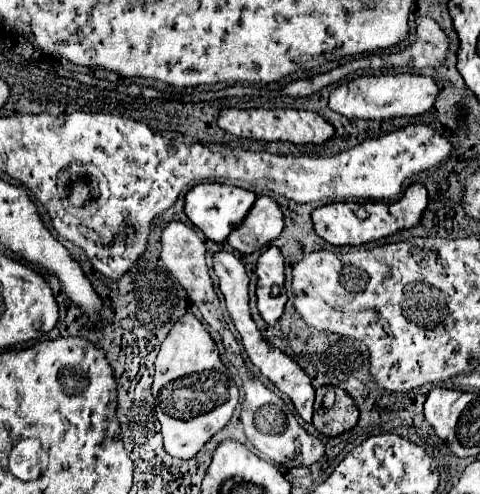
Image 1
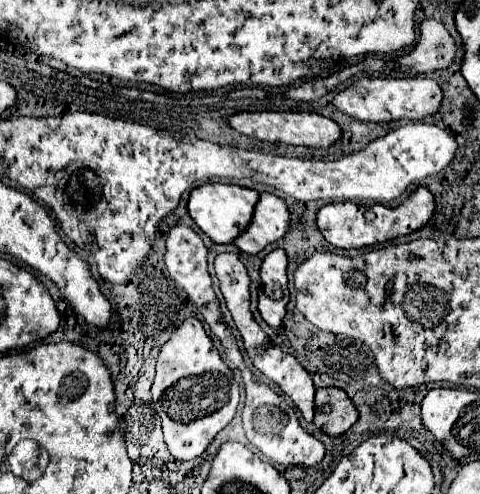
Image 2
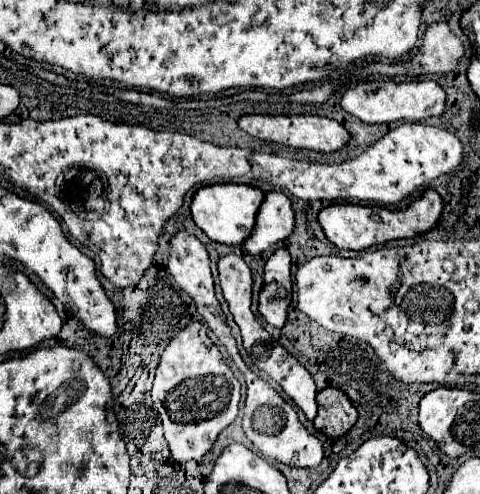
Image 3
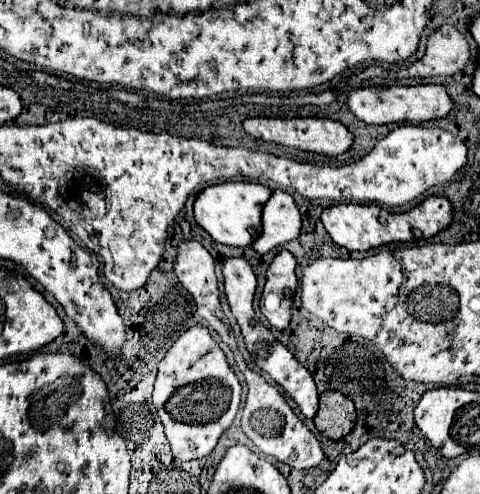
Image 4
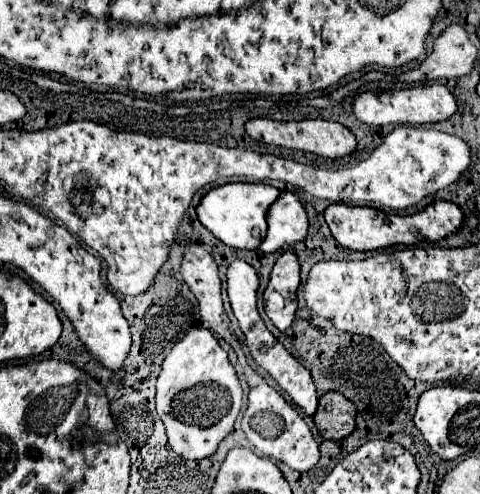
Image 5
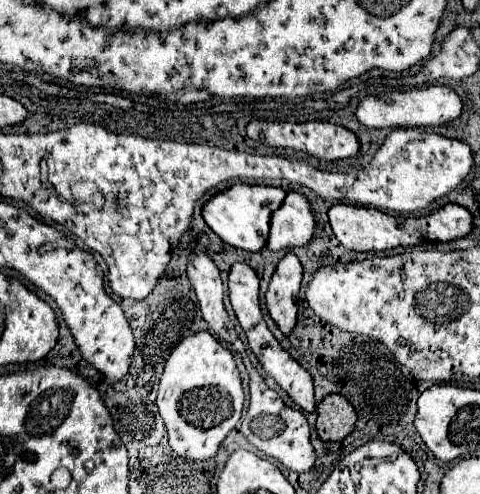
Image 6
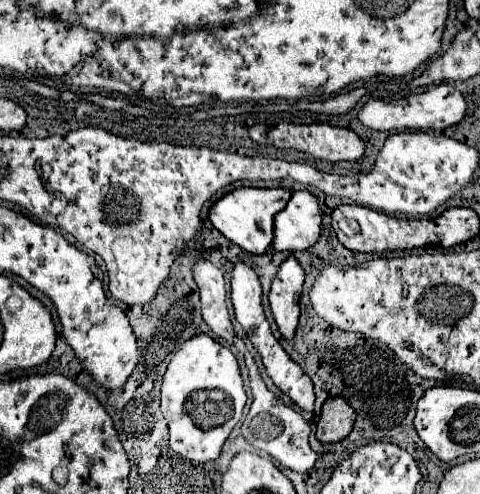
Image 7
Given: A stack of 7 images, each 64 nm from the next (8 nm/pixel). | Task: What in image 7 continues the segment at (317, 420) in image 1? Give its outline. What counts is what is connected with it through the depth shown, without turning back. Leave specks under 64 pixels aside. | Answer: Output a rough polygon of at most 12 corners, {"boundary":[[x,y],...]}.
{"boundary":[[340,396],[328,398],[318,420],[320,442],[340,442],[356,412]]}

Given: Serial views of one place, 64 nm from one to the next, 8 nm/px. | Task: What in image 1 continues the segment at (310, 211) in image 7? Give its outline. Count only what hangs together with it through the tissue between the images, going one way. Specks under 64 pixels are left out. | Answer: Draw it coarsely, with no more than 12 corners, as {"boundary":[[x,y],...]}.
{"boundary":[[258,196],[228,244],[242,254],[268,246],[284,228],[280,206]]}

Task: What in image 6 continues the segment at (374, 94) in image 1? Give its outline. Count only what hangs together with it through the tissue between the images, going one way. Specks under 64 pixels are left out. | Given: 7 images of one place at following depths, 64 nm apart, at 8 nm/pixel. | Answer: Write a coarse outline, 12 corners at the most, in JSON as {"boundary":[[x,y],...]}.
{"boundary":[[450,86],[364,96],[368,128],[442,126],[462,112]]}

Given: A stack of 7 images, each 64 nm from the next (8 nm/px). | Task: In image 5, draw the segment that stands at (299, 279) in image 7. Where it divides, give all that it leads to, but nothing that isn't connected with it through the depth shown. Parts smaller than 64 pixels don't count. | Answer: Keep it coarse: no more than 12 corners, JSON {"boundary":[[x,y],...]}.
{"boundary":[[286,250],[270,272],[264,312],[284,332],[294,322],[300,264]]}

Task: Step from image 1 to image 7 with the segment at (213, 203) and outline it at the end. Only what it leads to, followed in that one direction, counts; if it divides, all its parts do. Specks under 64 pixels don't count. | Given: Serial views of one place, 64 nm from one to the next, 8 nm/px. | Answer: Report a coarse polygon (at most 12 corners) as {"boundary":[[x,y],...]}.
{"boundary":[[240,186],[216,200],[212,226],[250,254],[272,244],[284,188]]}

